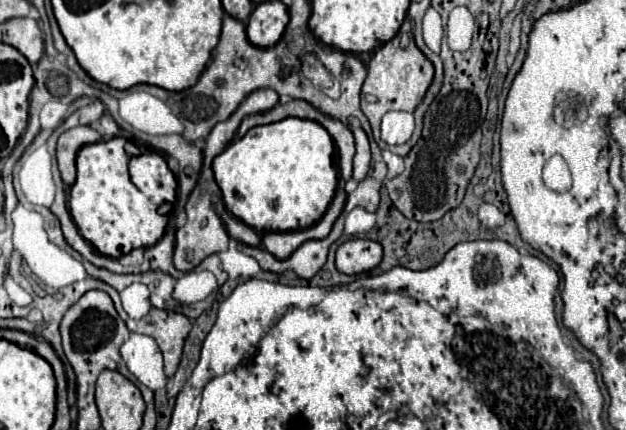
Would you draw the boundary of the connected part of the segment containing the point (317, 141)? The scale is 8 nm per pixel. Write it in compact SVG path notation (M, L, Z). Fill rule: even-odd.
M287 117L277 123L253 127L243 139L233 141L217 159L213 159L213 173L225 207L237 215L241 223L249 223L249 227L259 233L297 231L315 225L327 211L337 189L337 155L331 135L319 123Z

